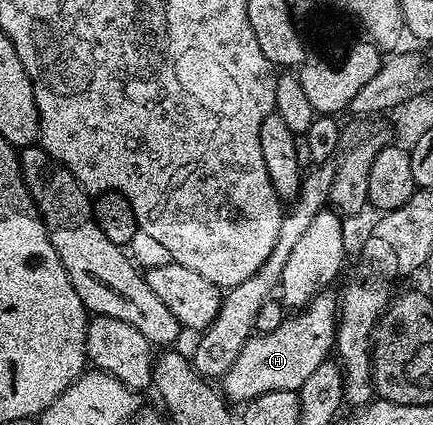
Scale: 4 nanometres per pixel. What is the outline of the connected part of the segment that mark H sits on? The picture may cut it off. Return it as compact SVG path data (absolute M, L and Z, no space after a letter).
M332 291L319 293L302 311L285 316L281 325L274 327L269 333L256 333L248 338L248 342L238 351L238 359L226 371L222 378L222 393L229 402L247 403L258 395L266 395L266 391L298 391L304 382L320 364L329 360L336 343L336 327L338 324L338 297Z

